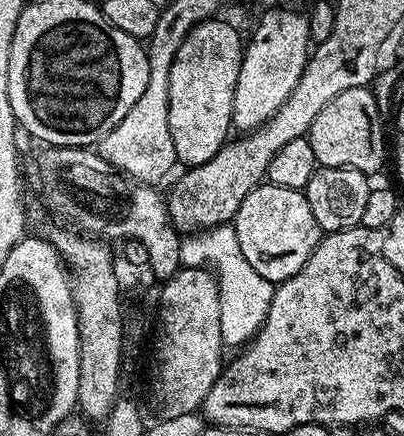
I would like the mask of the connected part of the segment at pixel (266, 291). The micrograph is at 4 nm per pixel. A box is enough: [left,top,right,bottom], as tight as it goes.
[181,225,274,348]

